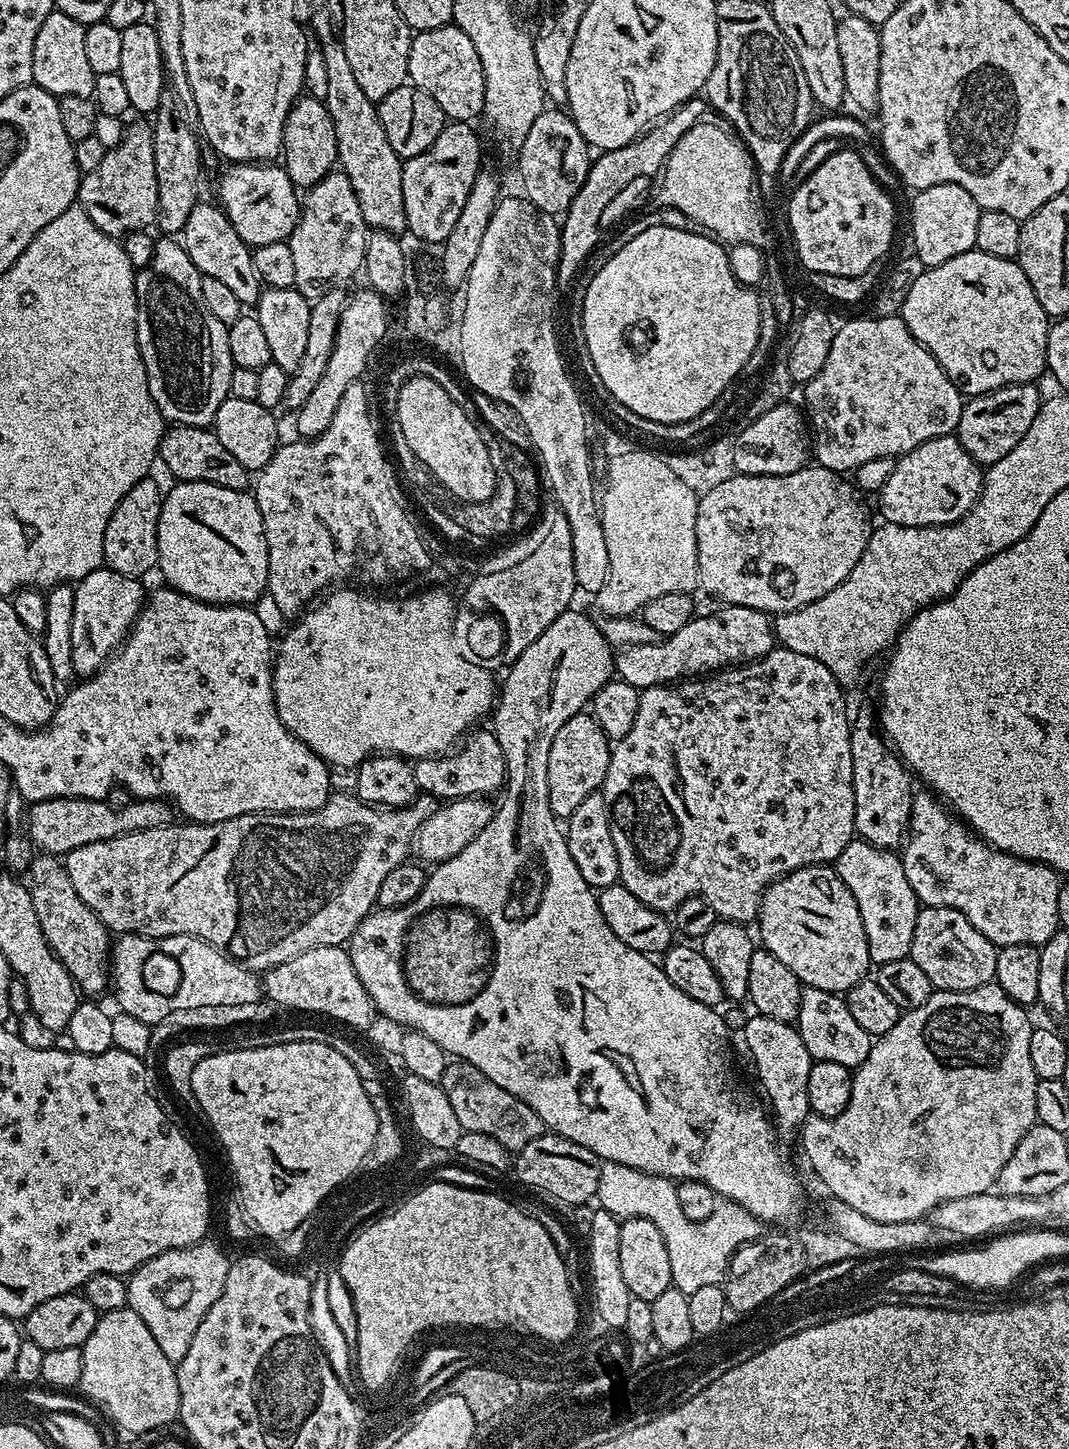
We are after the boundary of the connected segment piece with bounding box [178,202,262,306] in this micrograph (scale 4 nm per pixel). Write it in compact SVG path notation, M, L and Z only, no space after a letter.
M197 202L194 210L190 210L190 218L186 218L186 226L179 233L178 239L186 254L190 254L190 262L194 262L200 275L218 278L218 282L226 285L234 298L238 298L241 306L255 305L260 299L262 285L254 270L253 249L246 242L242 242L242 238L238 238L238 230L234 230L230 218L217 203Z

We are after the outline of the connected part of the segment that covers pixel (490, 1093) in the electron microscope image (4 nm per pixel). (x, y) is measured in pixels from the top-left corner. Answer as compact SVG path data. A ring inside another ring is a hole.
M456 1058L448 1062L439 1085L446 1098L450 1098L450 1106L454 1106L454 1114L458 1114L458 1122L465 1132L478 1130L478 1134L490 1134L490 1138L498 1138L502 1146L515 1154L521 1152L534 1138L545 1135L546 1129L542 1118L522 1102L522 1098L514 1098L510 1090L502 1090L498 1082L490 1082L478 1066L470 1066L464 1060Z

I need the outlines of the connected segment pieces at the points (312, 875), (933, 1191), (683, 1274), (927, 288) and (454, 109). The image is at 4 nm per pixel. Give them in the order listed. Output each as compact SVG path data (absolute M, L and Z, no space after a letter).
M338 792L329 795L327 802L321 808L309 812L255 812L213 824L173 822L165 828L127 832L118 838L90 842L90 846L78 846L67 852L63 857L64 868L70 874L70 882L74 882L74 890L78 890L78 898L82 898L82 902L86 902L86 906L90 906L90 910L98 914L98 918L108 928L109 933L157 938L193 936L199 940L205 940L207 944L213 944L231 960L243 962L253 970L267 970L273 968L275 964L290 962L290 958L298 958L298 954L306 950L314 950L318 946L347 945L361 920L377 907L378 890L386 880L386 876L405 863L407 856L404 855L413 847L416 831L438 807L437 801L427 794L417 795L412 803L405 804L403 808L386 808L367 804L355 794L347 796L344 792Z
M994 982L965 992L936 990L922 1006L909 1008L901 1014L898 1022L894 1022L886 1034L875 1037L870 1054L866 1054L866 1062L855 1069L846 1110L837 1116L809 1115L798 1129L804 1156L809 1166L816 1171L817 1178L828 1187L827 1195L831 1199L846 1202L846 1206L854 1206L854 1210L866 1214L866 1218L874 1218L874 1222L910 1222L925 1219L942 1202L950 1202L954 1198L970 1198L970 1194L989 1191L999 1181L1002 1166L1010 1162L1010 1154L1014 1154L1018 1142L1022 1142L1032 1125L1037 1123L1037 1078L1034 1066L1030 1063L1030 1034L1034 1024L1028 1021L1028 1012L1025 1005L1011 1000Z
M606 1160L601 1163L595 1199L600 1200L599 1207L603 1211L617 1218L646 1218L658 1226L662 1238L666 1238L666 1250L670 1253L672 1287L688 1296L701 1286L720 1284L727 1277L728 1264L735 1252L762 1235L762 1221L740 1204L717 1203L714 1214L710 1214L710 1218L701 1224L686 1218L686 1214L682 1214L682 1206L678 1206L673 1181L634 1170L634 1166L622 1166L622 1162Z
M971 251L966 254L958 254L958 258L950 258L950 262L942 262L933 268L925 268L922 278L914 282L910 294L906 294L906 302L900 307L900 316L906 322L910 334L914 334L916 341L924 347L927 352L942 366L950 379L954 381L956 387L960 389L965 397L971 398L981 396L987 392L993 392L999 388L1005 388L1011 384L1031 384L1039 381L1040 375L1045 375L1048 363L1048 330L1050 327L1050 317L1044 313L1026 274L1021 270L1016 260L1006 258L994 258L994 254L985 252Z
M453 23L413 35L408 80L426 90L426 94L442 106L449 121L472 122L484 111L481 59L470 39Z

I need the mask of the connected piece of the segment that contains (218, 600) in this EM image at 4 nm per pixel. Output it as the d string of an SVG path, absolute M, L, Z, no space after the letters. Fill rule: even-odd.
M185 480L173 485L161 499L158 514L156 568L164 575L163 583L175 592L207 604L255 605L268 586L268 547L255 495L226 490L201 480Z

